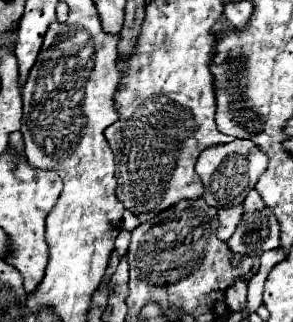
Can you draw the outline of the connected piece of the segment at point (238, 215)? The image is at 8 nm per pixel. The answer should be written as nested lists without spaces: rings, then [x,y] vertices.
[[[243,204],[233,206],[233,208],[221,208],[219,210],[219,230],[217,236],[221,240],[229,240],[229,236],[235,232],[237,224],[243,218]]]

